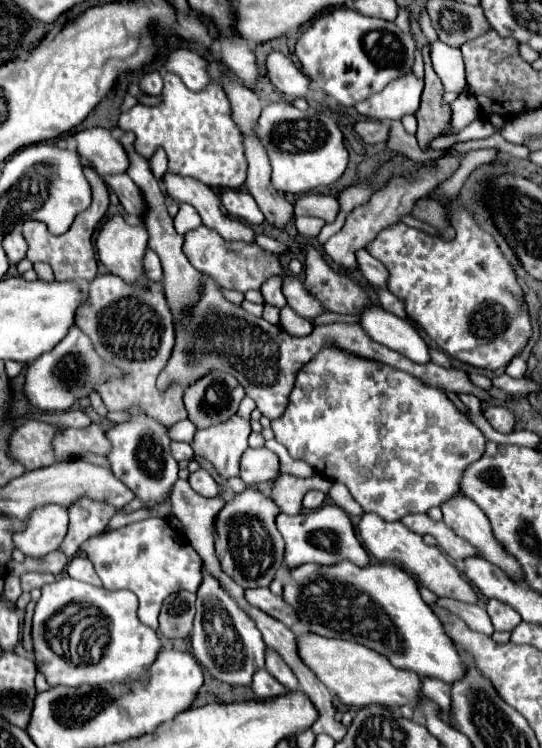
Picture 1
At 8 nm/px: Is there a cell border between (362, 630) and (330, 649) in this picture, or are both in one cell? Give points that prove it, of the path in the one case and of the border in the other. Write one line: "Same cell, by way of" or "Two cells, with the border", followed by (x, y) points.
Two cells, with the border (308, 633), (325, 638), (356, 642), (379, 653)

